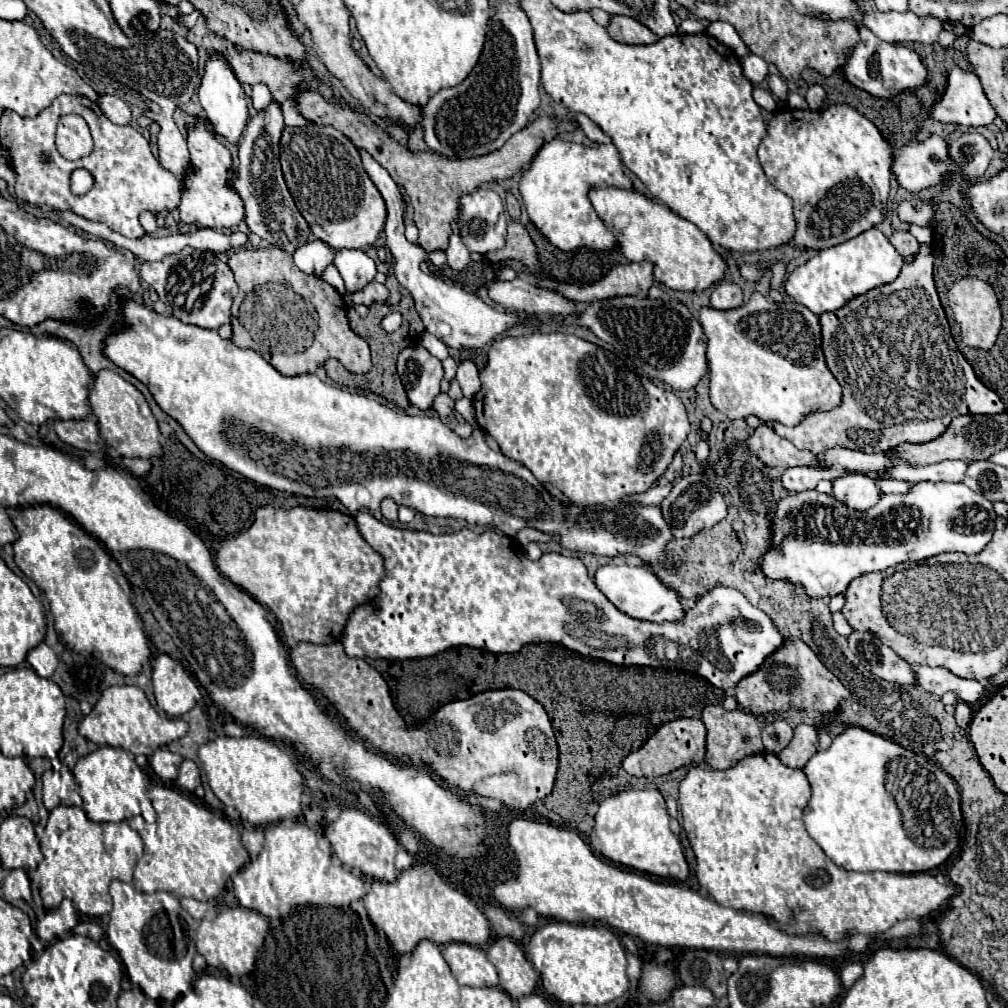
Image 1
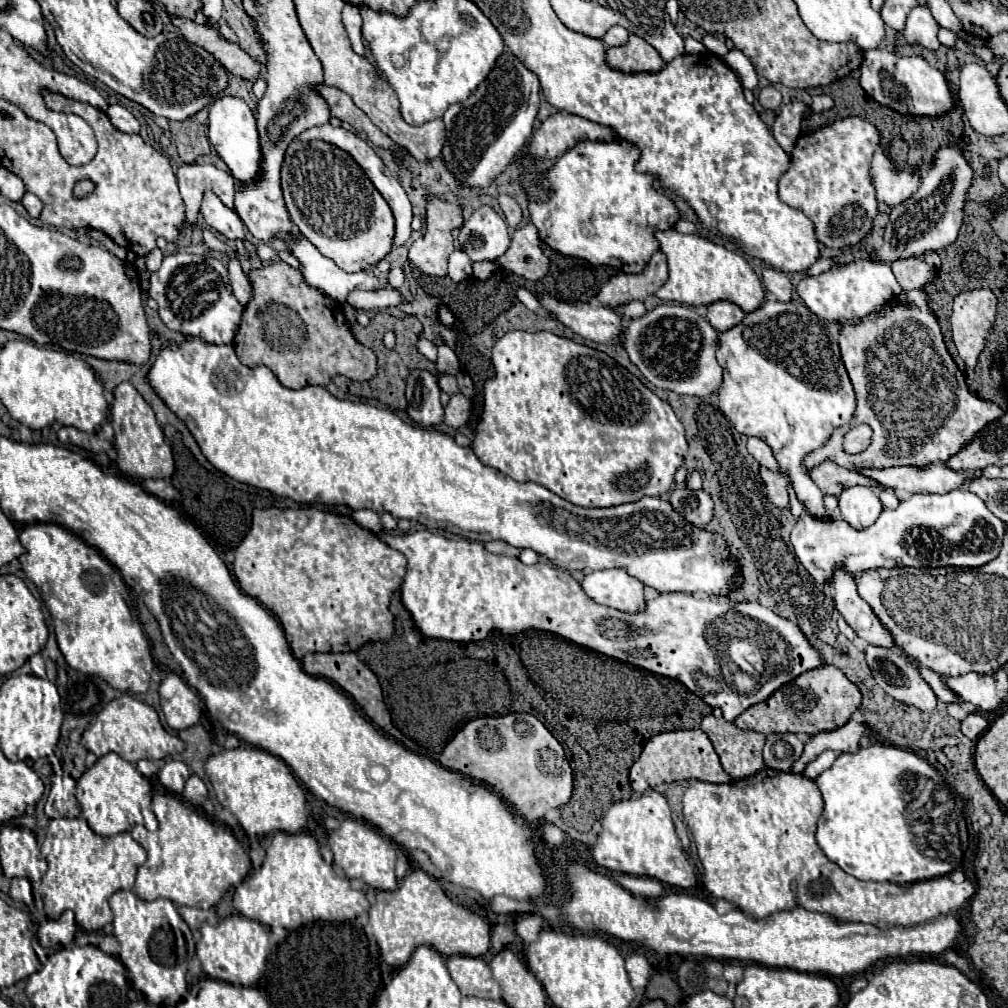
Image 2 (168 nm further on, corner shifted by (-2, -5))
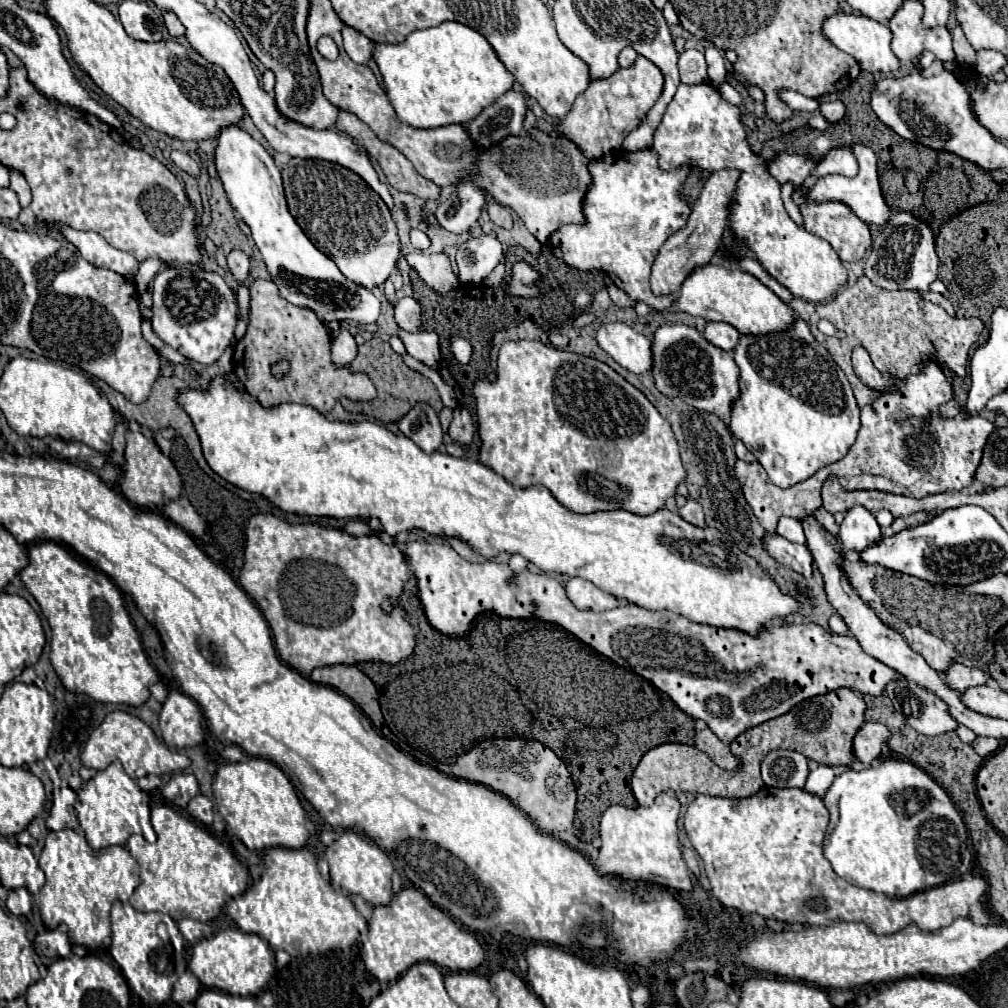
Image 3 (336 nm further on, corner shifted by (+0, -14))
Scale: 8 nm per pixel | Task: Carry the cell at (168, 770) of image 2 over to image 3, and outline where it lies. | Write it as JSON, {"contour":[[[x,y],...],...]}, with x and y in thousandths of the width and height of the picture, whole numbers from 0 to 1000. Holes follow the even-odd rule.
{"contour":[[[177,766],[177,768],[171,768],[169,774],[161,780],[161,790],[179,800],[179,802],[185,802],[187,794],[190,790],[194,790],[198,784],[196,784],[196,776],[190,768],[183,768],[183,766]]]}

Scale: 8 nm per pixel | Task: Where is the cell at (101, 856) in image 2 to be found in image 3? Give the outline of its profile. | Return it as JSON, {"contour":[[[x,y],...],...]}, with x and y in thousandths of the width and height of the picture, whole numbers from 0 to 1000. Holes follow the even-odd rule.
{"contour":[[[60,823],[60,825],[48,825],[44,843],[40,847],[40,861],[46,867],[46,877],[34,894],[39,899],[42,913],[48,921],[56,921],[58,917],[67,917],[67,929],[75,937],[85,937],[87,940],[97,940],[103,931],[109,929],[109,899],[115,893],[127,893],[133,881],[139,875],[139,859],[129,849],[129,845],[123,839],[107,839],[101,843],[93,843],[87,839],[83,827],[75,823]]]}

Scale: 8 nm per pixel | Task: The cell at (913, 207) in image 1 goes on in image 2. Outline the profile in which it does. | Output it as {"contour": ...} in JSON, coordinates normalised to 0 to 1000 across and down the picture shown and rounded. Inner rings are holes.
{"contour":[[[933,148],[933,152],[929,154],[929,160],[923,164],[923,166],[917,166],[913,170],[913,186],[911,189],[897,201],[885,205],[885,211],[883,211],[883,217],[877,225],[877,241],[875,245],[871,245],[867,251],[861,253],[861,257],[867,257],[867,259],[873,259],[873,261],[887,261],[887,259],[895,259],[895,257],[917,257],[919,251],[927,249],[935,249],[938,243],[946,241],[948,239],[948,233],[950,233],[950,227],[954,223],[954,205],[956,205],[956,197],[958,197],[958,189],[964,182],[964,166],[962,162],[956,158],[956,154],[950,150],[950,148]]]}

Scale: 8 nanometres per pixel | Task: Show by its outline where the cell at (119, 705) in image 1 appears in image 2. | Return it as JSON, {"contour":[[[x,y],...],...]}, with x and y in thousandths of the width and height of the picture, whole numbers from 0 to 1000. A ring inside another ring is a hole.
{"contour":[[[121,689],[113,695],[109,695],[93,713],[93,717],[85,723],[85,727],[81,729],[81,739],[93,747],[95,751],[101,751],[109,745],[117,747],[121,753],[129,755],[129,757],[137,757],[141,753],[147,753],[147,755],[159,755],[167,749],[173,749],[173,747],[181,747],[185,743],[183,735],[179,735],[175,729],[169,729],[161,719],[159,719],[159,713],[157,713],[157,707],[129,691],[129,689]]]}

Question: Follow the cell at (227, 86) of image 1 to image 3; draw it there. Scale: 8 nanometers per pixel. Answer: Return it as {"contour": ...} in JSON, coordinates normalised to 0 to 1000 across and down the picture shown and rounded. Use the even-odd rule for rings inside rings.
{"contour":[[[224,125],[214,137],[212,161],[228,202],[248,224],[250,236],[264,260],[270,280],[286,300],[312,308],[321,319],[373,319],[377,298],[365,286],[347,282],[337,272],[335,264],[304,236],[286,210],[278,169],[256,139],[238,125]]]}

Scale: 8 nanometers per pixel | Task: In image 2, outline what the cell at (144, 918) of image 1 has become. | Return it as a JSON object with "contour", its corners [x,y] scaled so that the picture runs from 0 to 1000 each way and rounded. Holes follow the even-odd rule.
{"contour":[[[115,884],[109,890],[109,902],[113,908],[111,914],[112,928],[119,936],[117,949],[125,957],[125,961],[129,963],[133,979],[139,981],[147,989],[147,993],[153,997],[175,997],[177,993],[181,993],[183,987],[187,985],[187,975],[185,975],[185,963],[187,963],[185,945],[187,943],[185,943],[183,928],[188,926],[188,922],[183,916],[183,912],[177,908],[173,896],[167,892],[141,894],[131,884]]]}

